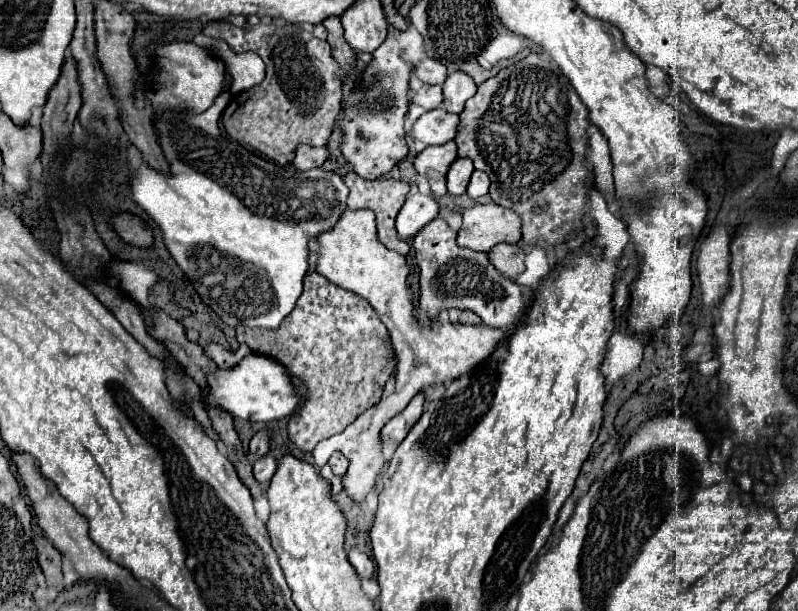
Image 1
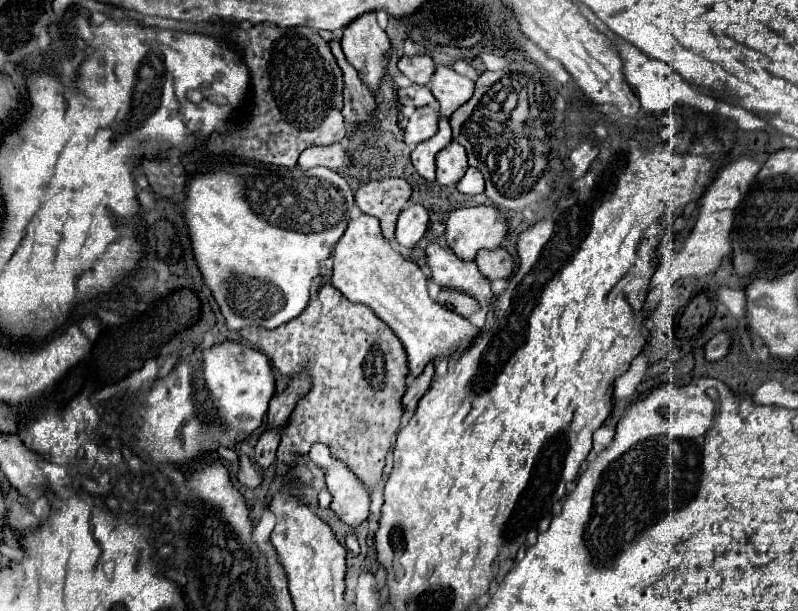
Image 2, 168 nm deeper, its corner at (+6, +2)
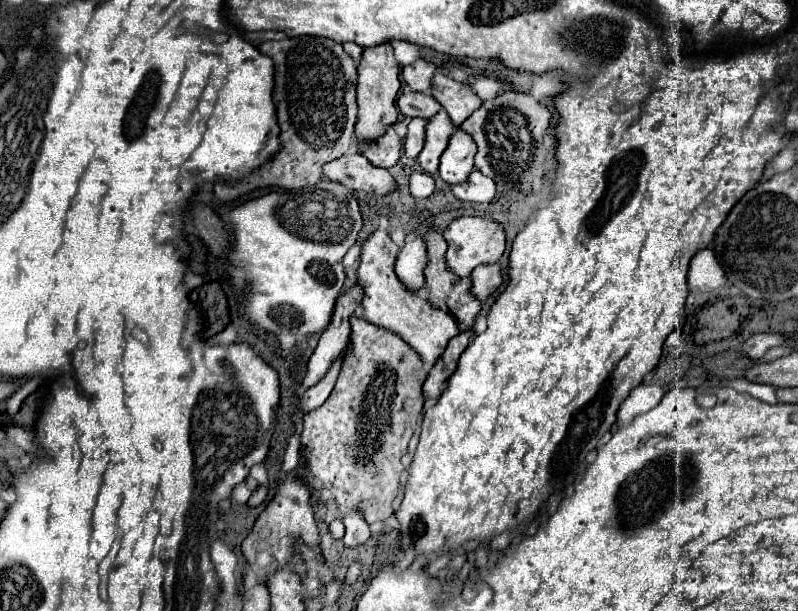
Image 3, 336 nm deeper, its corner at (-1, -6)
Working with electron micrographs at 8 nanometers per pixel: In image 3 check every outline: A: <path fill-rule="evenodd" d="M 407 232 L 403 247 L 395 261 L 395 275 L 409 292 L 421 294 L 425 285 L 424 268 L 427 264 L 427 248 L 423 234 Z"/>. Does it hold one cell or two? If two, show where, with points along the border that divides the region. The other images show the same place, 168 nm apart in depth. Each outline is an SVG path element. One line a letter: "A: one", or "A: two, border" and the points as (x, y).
A: one

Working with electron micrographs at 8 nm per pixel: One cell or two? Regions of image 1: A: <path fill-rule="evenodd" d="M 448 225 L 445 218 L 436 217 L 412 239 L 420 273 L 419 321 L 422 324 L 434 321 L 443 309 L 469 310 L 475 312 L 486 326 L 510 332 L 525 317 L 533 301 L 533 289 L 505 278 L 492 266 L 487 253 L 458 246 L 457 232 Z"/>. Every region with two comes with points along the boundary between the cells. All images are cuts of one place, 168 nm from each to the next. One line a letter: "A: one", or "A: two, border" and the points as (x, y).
A: one

